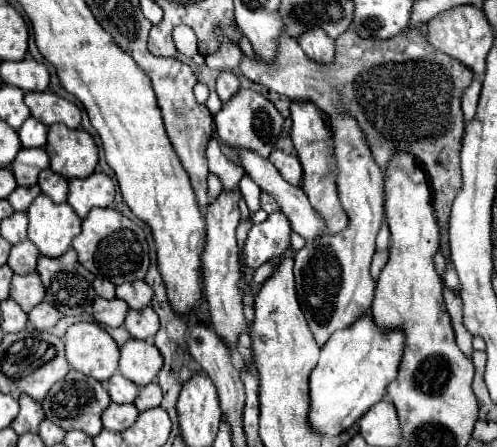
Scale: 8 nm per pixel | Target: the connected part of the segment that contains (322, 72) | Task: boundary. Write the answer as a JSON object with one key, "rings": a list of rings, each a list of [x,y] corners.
{"rings":[[[425,29],[417,33],[399,33],[389,41],[365,41],[355,31],[345,31],[335,39],[333,65],[317,65],[305,59],[299,43],[291,37],[279,37],[277,55],[273,63],[265,63],[259,57],[241,57],[241,73],[271,91],[287,95],[293,101],[311,101],[323,113],[333,109],[333,85],[345,101],[345,109],[353,113],[369,137],[375,161],[381,169],[387,169],[391,157],[399,151],[411,153],[423,171],[427,173],[433,197],[435,213],[441,229],[441,253],[447,259],[445,287],[461,291],[459,277],[449,257],[449,213],[451,205],[461,189],[461,139],[465,119],[461,113],[461,93],[473,81],[473,73],[459,61],[453,61],[445,53],[437,53],[425,41]]]}

